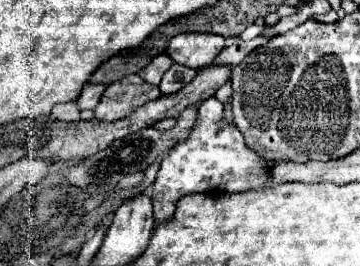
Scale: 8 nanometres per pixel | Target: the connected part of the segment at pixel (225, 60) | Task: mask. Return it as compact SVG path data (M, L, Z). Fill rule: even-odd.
M255 38L251 42L235 42L231 46L225 46L221 50L221 54L217 54L217 58L213 60L213 66L235 66L237 62L241 62L251 50L255 50L257 46L263 46L267 42L267 38Z

